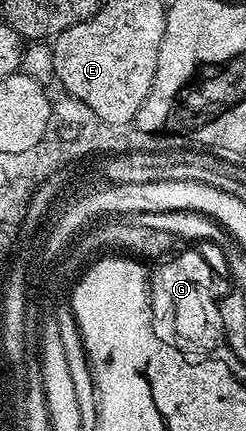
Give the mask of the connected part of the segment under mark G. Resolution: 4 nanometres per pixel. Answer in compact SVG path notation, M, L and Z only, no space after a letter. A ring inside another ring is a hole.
M185 250L182 254L174 256L170 262L158 261L156 264L142 265L144 310L148 311L147 336L155 340L155 344L172 351L178 357L182 357L186 364L194 366L210 365L219 360L218 356L226 349L227 342L219 342L219 338L225 337L223 320L221 319L221 307L218 295L213 295L213 270L209 262L201 254L193 250ZM201 308L203 312L203 332L183 332L179 328L179 312L197 312ZM195 342L213 342L211 348Z

